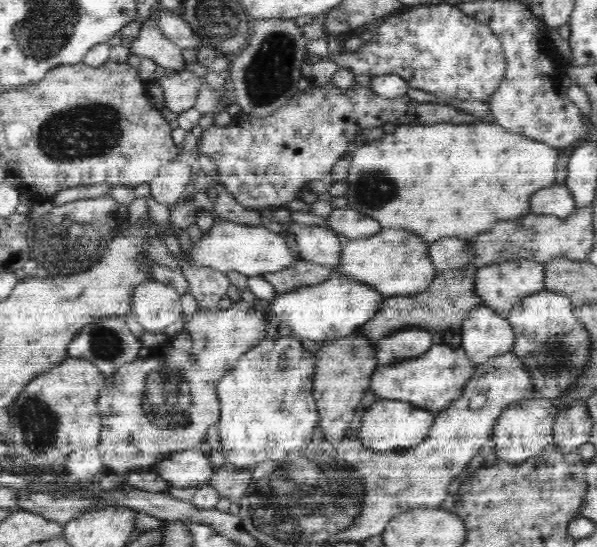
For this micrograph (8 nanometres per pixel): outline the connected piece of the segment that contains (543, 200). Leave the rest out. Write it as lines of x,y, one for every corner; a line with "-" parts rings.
566,184
540,188
531,199
531,212
565,218
577,208
575,197

